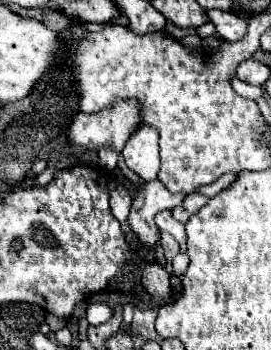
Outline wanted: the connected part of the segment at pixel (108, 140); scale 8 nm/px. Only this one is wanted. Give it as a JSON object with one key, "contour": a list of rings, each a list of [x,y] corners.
{"contour":[[[136,99],[114,101],[112,107],[100,113],[78,113],[68,131],[68,139],[84,147],[112,145],[122,151],[122,145],[132,137],[142,121],[142,107]]]}

